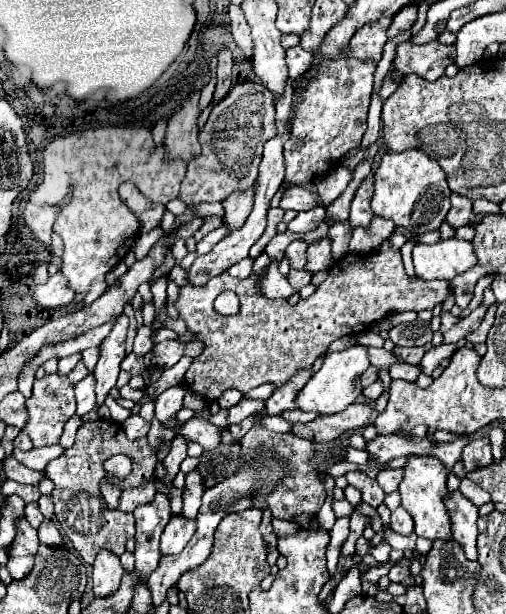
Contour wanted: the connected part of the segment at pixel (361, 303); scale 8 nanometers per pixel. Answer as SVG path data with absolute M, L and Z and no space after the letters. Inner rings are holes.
M389 242L381 244L379 254L377 252L367 254L367 256L347 254L341 260L337 260L333 264L333 268L329 270L327 280L317 286L313 296L309 296L305 300L301 298L295 306L291 306L287 298L269 300L267 296L261 294L261 282L263 282L265 274L267 274L267 268L263 268L261 274L251 272L245 280L239 280L239 278L233 278L227 272L223 272L219 276L213 276L205 286L185 284L179 290L179 298L175 302L179 318L185 320L193 338L205 344L201 354L197 358L193 358L189 370L185 372L183 386L187 386L187 390L197 392L207 402L217 400L229 388L237 388L243 394L247 394L249 390L253 390L253 388L257 388L265 382L273 382L275 386L281 386L299 368L313 366L313 362L321 356L321 350L327 352L327 346L333 340L337 340L345 334L359 334L363 324L365 326L375 324L375 322L379 322L379 320L383 320L383 318L387 318L389 314L395 314L395 312L433 310L435 306L439 306L447 298L447 292L449 292L449 282L425 282L421 278L409 278L403 270L399 250L393 250L389 246ZM225 290L233 290L239 296L241 306L239 306L239 312L235 316L223 316L213 308L215 298Z

